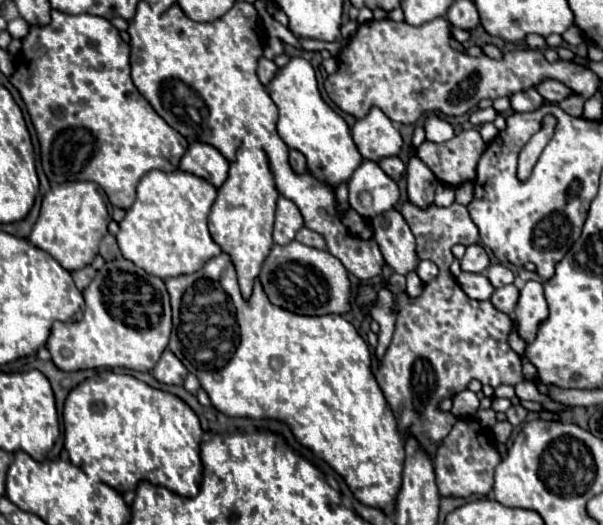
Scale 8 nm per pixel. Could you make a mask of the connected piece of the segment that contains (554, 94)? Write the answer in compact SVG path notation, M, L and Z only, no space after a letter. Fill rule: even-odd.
M551 79L539 83L539 85L537 85L537 91L539 91L549 103L561 103L563 99L567 99L567 97L573 95L573 91L569 91L569 87L565 87L565 85L559 83L559 81L551 81Z

